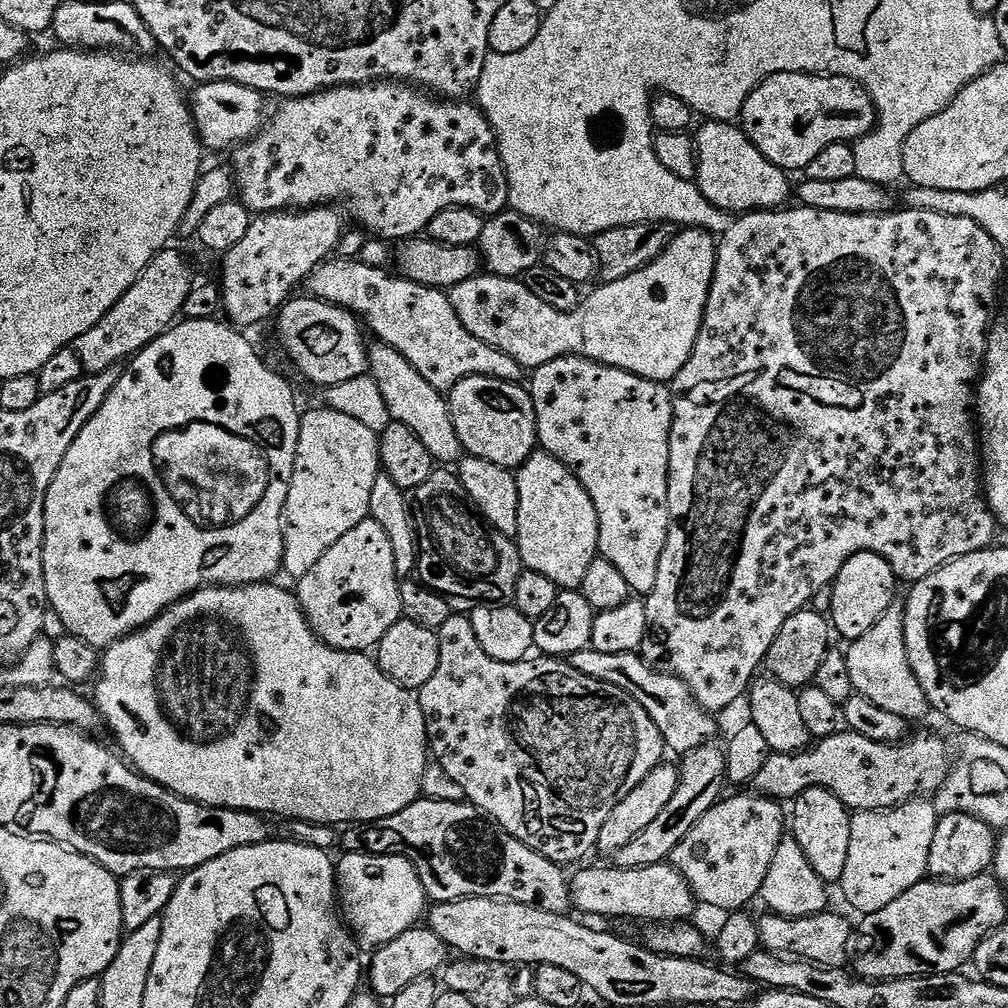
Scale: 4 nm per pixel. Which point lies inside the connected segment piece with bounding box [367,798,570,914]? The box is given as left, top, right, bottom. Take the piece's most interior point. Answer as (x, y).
(457, 852)

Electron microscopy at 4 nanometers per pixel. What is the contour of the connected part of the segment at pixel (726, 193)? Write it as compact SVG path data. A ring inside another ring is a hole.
M708 120L694 139L700 160L694 184L700 187L699 195L713 206L723 212L747 214L780 210L789 203L788 195L794 192L794 184L788 181L791 180L789 173L767 160L762 150L750 142L743 128L732 122Z

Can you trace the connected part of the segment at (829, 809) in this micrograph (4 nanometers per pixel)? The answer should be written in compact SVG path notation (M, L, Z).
M811 788L796 797L790 808L790 836L798 842L798 846L806 854L810 866L825 882L838 882L842 878L842 870L846 870L846 854L850 854L850 822L853 813L829 788Z

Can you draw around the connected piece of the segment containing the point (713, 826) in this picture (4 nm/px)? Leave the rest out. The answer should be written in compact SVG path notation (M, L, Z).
M751 794L752 796L732 796L721 799L678 842L673 850L670 863L684 876L690 890L696 895L701 905L709 904L712 908L721 908L724 914L731 914L747 909L748 903L759 897L762 882L766 882L766 870L770 870L770 862L774 862L774 854L778 846L786 838L786 808L783 803L769 800L767 796Z

